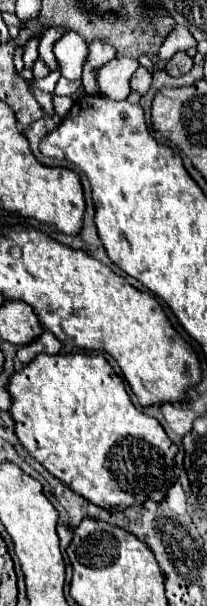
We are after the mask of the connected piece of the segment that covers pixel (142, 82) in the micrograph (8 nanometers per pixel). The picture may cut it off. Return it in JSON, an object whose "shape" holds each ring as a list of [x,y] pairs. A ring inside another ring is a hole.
{"shape":[[[138,67],[138,69],[136,69],[136,73],[132,75],[130,89],[132,89],[134,93],[138,93],[138,95],[144,95],[144,93],[148,91],[148,87],[150,87],[150,81],[152,81],[150,73],[148,73],[144,67]]]}

